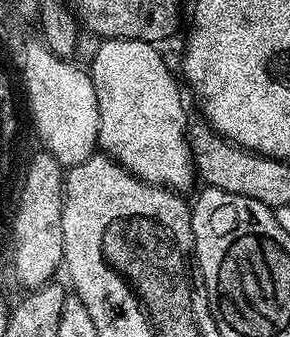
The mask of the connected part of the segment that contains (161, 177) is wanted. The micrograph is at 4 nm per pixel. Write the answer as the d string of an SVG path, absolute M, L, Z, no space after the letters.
M104 39L97 45L98 52L88 64L88 70L96 89L96 105L100 109L99 148L145 183L186 193L196 183L190 143L186 139L188 118L186 119L186 107L182 104L182 91L178 88L169 65L162 60L162 55L158 52L161 50L153 43L135 39Z

